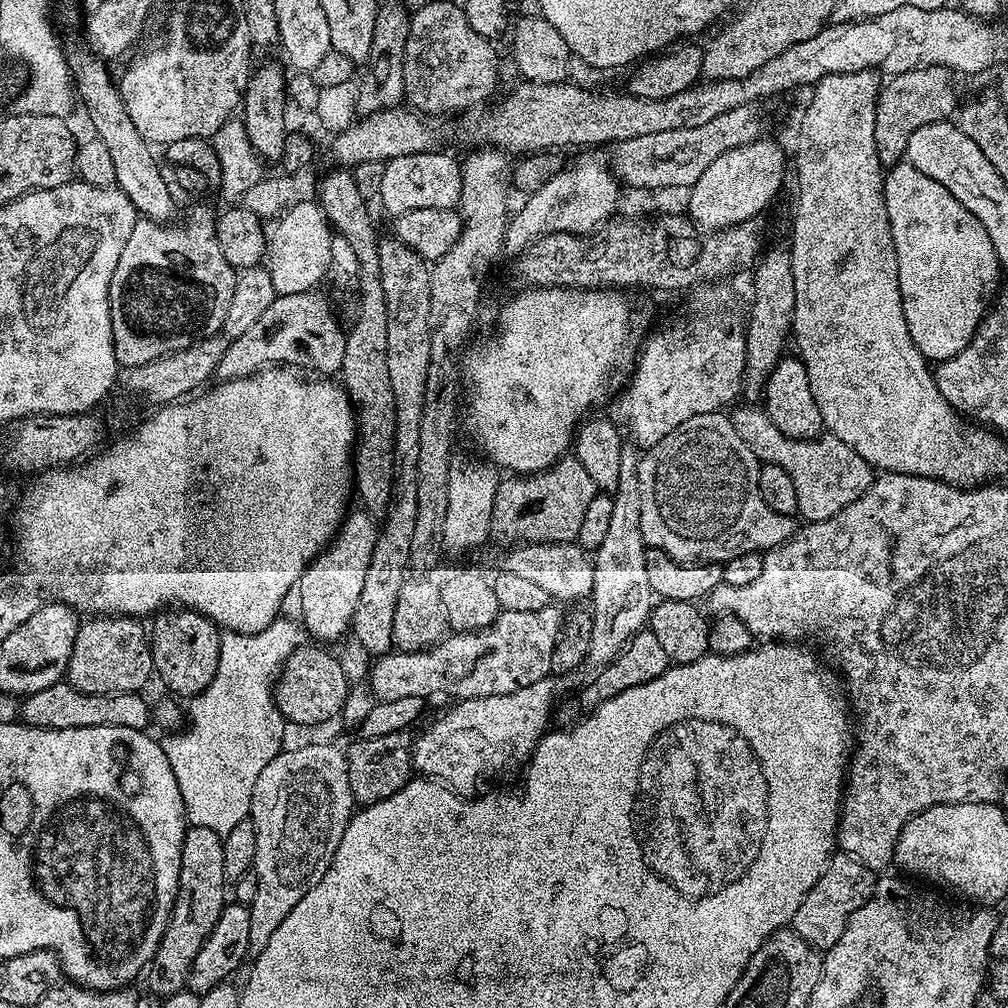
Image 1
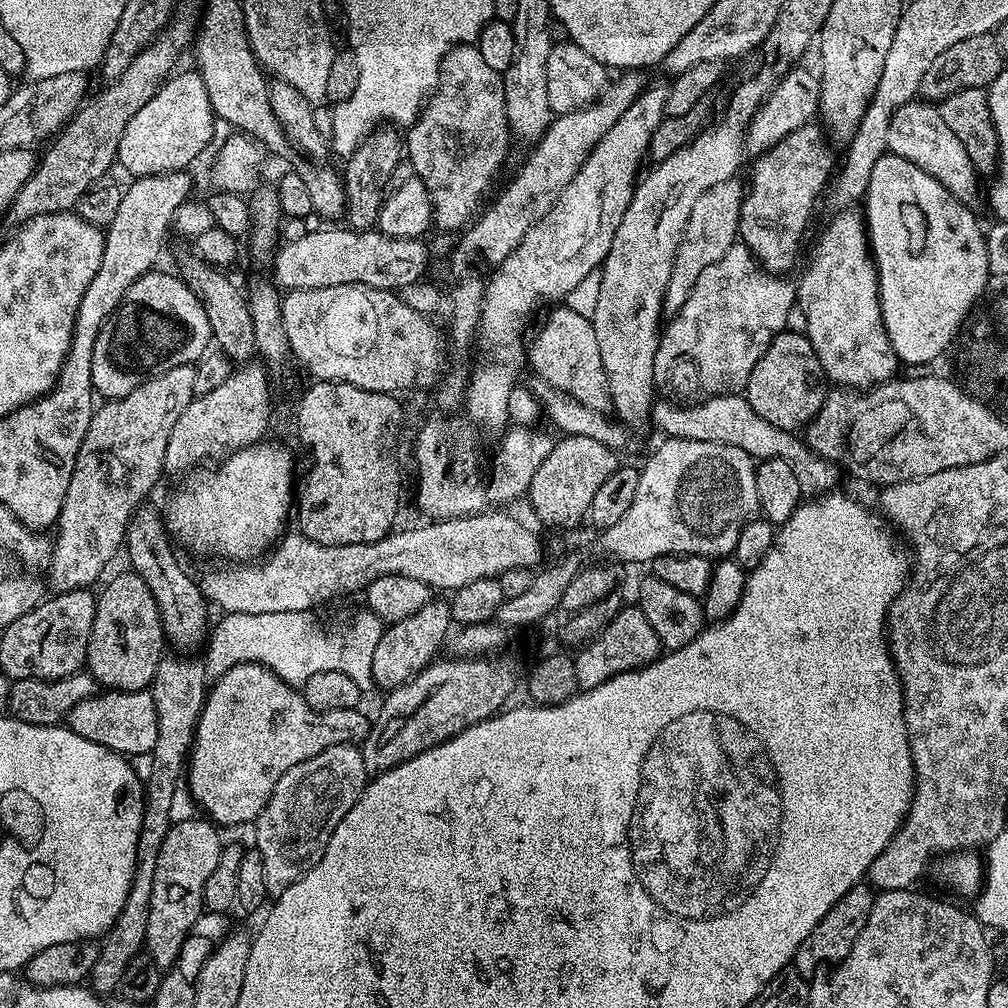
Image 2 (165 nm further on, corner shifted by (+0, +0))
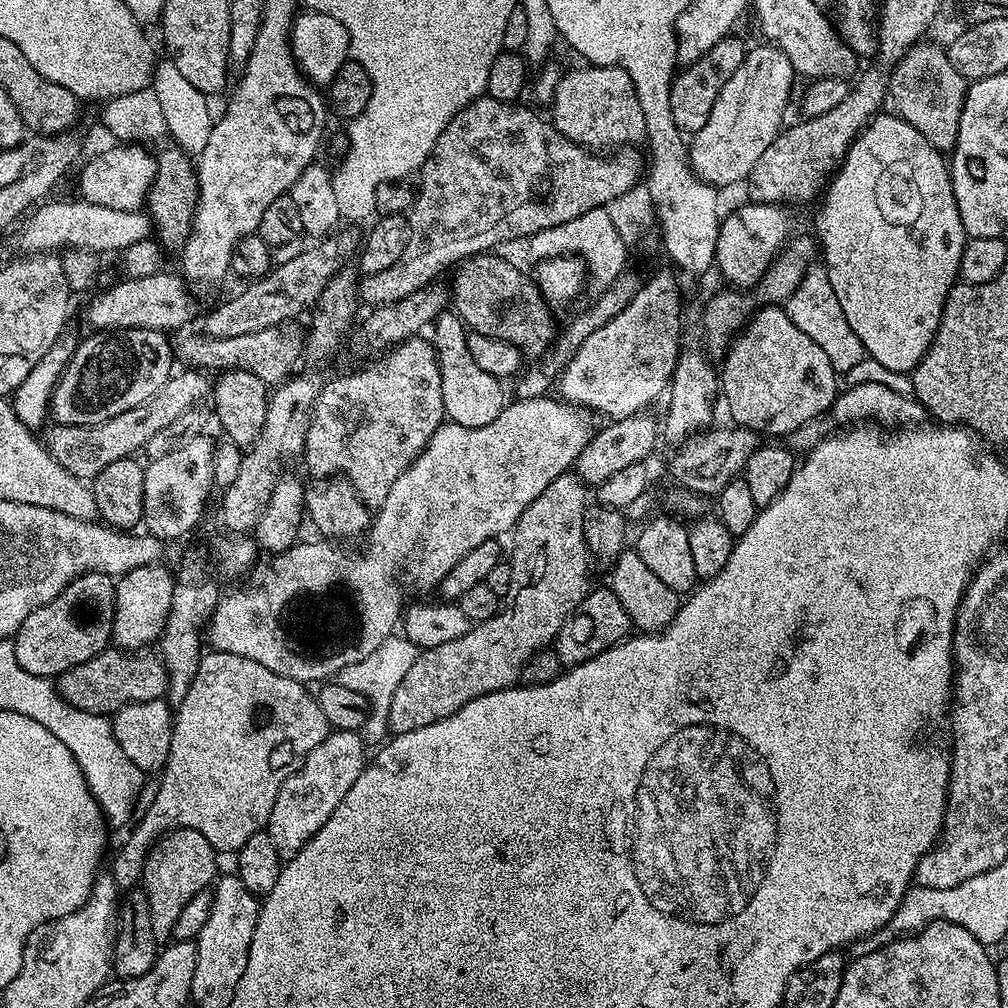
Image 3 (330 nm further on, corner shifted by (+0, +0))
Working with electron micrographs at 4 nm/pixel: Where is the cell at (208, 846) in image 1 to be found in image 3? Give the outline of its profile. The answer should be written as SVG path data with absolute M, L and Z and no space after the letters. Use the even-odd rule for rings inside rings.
M188 828L168 832L152 845L152 850L148 853L148 860L144 864L142 887L150 902L150 926L154 926L157 941L164 942L171 937L174 922L178 922L178 914L182 914L186 902L190 902L190 898L194 898L194 894L205 891L217 879L216 859L218 859L218 853L215 848L210 846L210 842L206 842L206 838L202 838L202 834L192 832Z

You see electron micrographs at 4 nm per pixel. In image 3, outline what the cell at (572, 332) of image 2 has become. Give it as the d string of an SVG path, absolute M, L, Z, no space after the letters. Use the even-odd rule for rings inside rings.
M500 254L471 256L455 265L451 273L451 311L460 317L468 330L510 342L520 351L521 357L540 358L555 343L558 335L553 309L529 273L527 276L506 257L496 255Z

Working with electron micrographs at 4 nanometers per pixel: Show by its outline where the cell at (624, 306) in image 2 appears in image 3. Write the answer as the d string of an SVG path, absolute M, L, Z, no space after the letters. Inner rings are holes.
M760 42L757 48L749 47L742 66L738 66L730 82L722 86L722 94L718 94L714 110L710 110L710 122L691 137L688 162L692 173L720 190L727 184L743 185L766 146L770 146L785 127L784 111L792 96L792 80L790 58L786 58L781 48L767 42Z

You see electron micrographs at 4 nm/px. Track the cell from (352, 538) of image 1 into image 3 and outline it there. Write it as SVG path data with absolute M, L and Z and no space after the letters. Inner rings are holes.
M423 335L411 337L407 341L407 348L408 384L395 388L391 378L380 368L366 368L350 376L340 376L337 380L329 379L314 402L310 430L306 430L302 461L313 472L311 475L316 478L341 476L350 481L360 501L370 510L386 502L386 494L390 494L390 486L398 482L398 474L405 472L408 465L416 461L416 455L430 442L434 430L438 430L446 420L439 362L431 339Z

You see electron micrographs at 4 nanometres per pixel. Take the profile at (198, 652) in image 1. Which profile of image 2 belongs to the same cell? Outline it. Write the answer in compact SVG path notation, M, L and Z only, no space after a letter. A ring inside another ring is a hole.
M141 506L133 513L128 523L128 529L124 535L123 547L128 548L128 560L131 571L137 572L150 586L150 594L158 606L158 614L162 622L164 639L169 645L172 644L177 653L189 653L210 628L208 611L210 605L200 590L199 583L188 574L187 570L180 565L176 557L173 541L170 539L163 517L159 511Z

